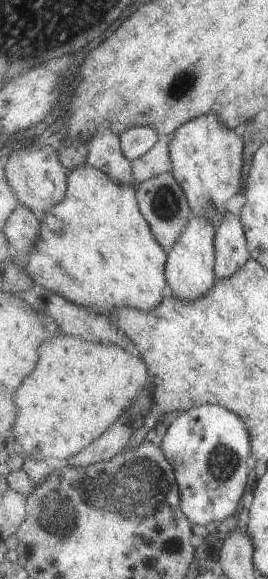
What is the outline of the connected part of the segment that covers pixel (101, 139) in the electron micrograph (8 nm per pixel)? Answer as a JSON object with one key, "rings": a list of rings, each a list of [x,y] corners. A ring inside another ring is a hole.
{"rings":[[[105,127],[97,130],[95,137],[88,144],[88,162],[87,164],[99,170],[105,171],[114,181],[120,182],[122,185],[133,185],[138,187],[134,180],[133,163],[131,159],[125,156],[120,141],[120,135],[115,131]]]}

